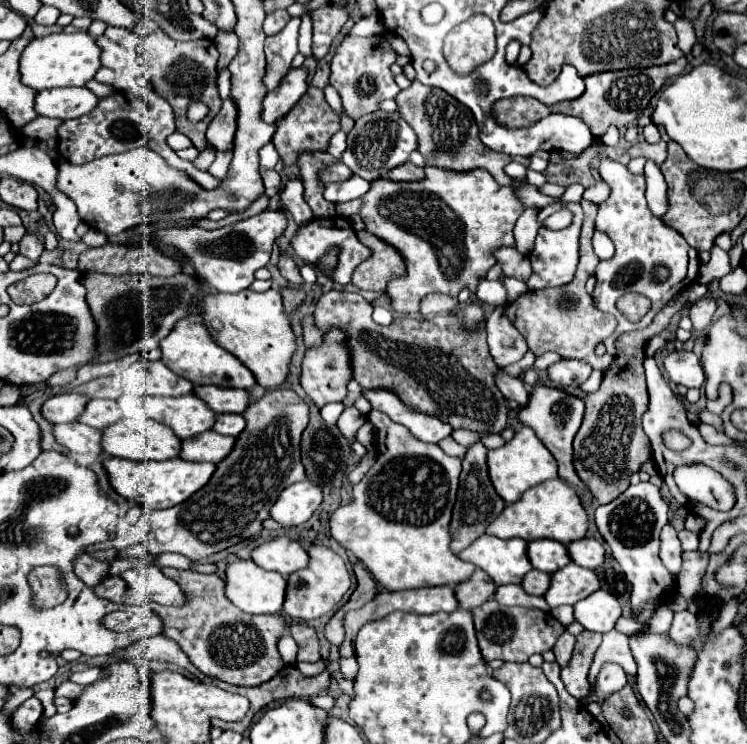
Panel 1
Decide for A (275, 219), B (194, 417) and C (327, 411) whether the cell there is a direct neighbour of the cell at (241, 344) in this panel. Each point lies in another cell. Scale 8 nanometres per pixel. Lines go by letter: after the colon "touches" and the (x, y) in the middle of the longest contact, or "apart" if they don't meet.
A: touches (230, 292)
B: apart
C: apart

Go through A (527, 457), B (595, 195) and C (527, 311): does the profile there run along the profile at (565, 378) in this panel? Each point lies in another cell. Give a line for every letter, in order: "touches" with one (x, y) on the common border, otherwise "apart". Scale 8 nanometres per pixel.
A: apart
B: apart
C: touches (578, 360)

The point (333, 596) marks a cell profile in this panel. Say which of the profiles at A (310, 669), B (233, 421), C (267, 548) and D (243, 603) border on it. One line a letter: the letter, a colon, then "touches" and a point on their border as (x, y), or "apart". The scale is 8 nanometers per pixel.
A: apart
B: apart
C: touches (304, 566)
D: touches (284, 595)

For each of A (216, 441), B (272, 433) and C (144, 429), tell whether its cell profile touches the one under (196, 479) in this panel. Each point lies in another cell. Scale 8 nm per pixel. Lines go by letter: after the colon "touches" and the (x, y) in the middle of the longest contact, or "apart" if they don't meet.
A: touches (196, 461)
B: touches (190, 496)
C: touches (143, 460)

